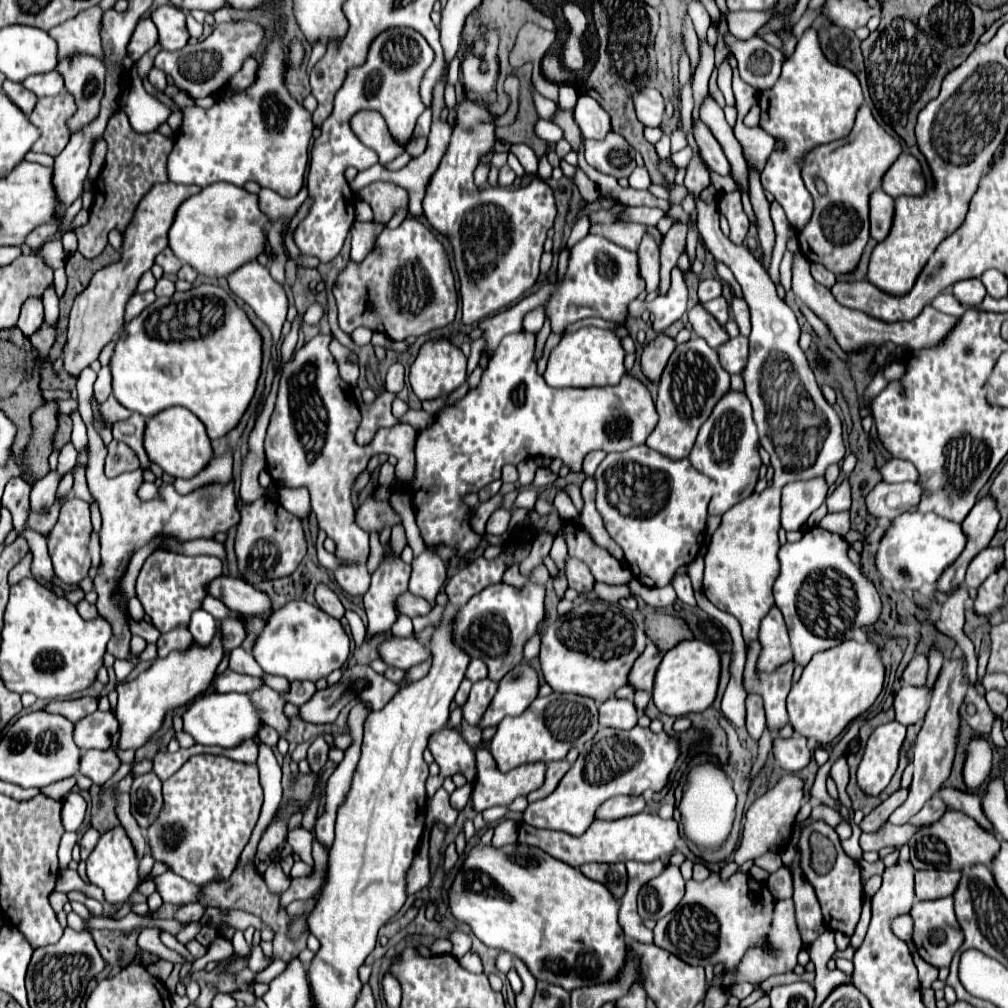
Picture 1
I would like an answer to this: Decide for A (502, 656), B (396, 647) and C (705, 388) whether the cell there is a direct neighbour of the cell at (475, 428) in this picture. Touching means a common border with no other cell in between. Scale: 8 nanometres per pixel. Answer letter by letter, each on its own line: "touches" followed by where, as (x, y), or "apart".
A: apart
B: apart
C: touches (655, 424)

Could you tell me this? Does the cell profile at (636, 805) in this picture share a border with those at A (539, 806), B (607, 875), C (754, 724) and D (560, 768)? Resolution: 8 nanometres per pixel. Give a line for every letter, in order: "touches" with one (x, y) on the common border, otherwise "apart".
A: touches (616, 795)
B: apart
C: apart
D: apart

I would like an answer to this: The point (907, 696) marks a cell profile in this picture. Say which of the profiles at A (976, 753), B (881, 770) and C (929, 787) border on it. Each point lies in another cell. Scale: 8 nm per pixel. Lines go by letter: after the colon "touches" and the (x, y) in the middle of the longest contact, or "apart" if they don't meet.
A: apart
B: touches (900, 723)
C: touches (927, 708)

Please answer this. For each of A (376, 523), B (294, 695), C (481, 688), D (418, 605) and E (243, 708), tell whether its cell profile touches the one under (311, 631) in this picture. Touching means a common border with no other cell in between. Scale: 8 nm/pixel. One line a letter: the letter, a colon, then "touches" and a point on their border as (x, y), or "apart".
A: apart
B: touches (302, 680)
C: apart
D: apart
E: apart

